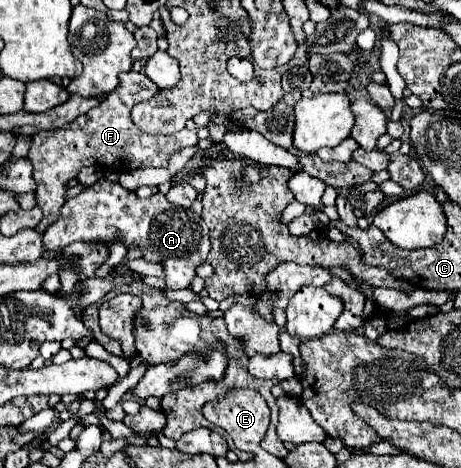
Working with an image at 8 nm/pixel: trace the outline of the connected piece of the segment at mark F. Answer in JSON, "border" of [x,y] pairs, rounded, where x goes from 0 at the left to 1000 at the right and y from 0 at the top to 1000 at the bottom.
{"border":[[[273,152],[260,160],[256,194],[243,194],[213,229],[121,280],[87,280],[69,293],[61,340],[69,344],[74,382],[82,391],[78,434],[95,451],[95,468],[78,494],[95,498],[100,485],[126,468],[143,429],[139,421],[148,408],[148,387],[161,382],[178,357],[252,357],[256,365],[282,365],[299,357],[364,357],[369,335],[382,323],[430,310],[425,280],[395,276],[377,288],[317,288],[282,259],[286,229],[312,212],[325,212],[334,199],[343,199],[343,186],[312,156]]]}

